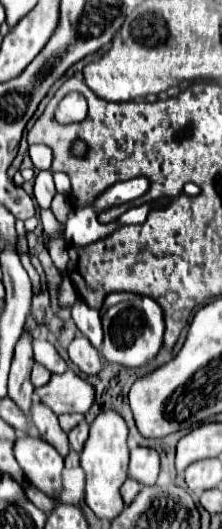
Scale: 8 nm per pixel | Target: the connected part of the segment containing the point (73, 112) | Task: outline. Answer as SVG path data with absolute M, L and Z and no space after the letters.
M69 93L57 105L55 121L61 123L61 125L69 125L69 123L83 121L85 115L87 115L87 101L85 101L85 97L81 93Z

